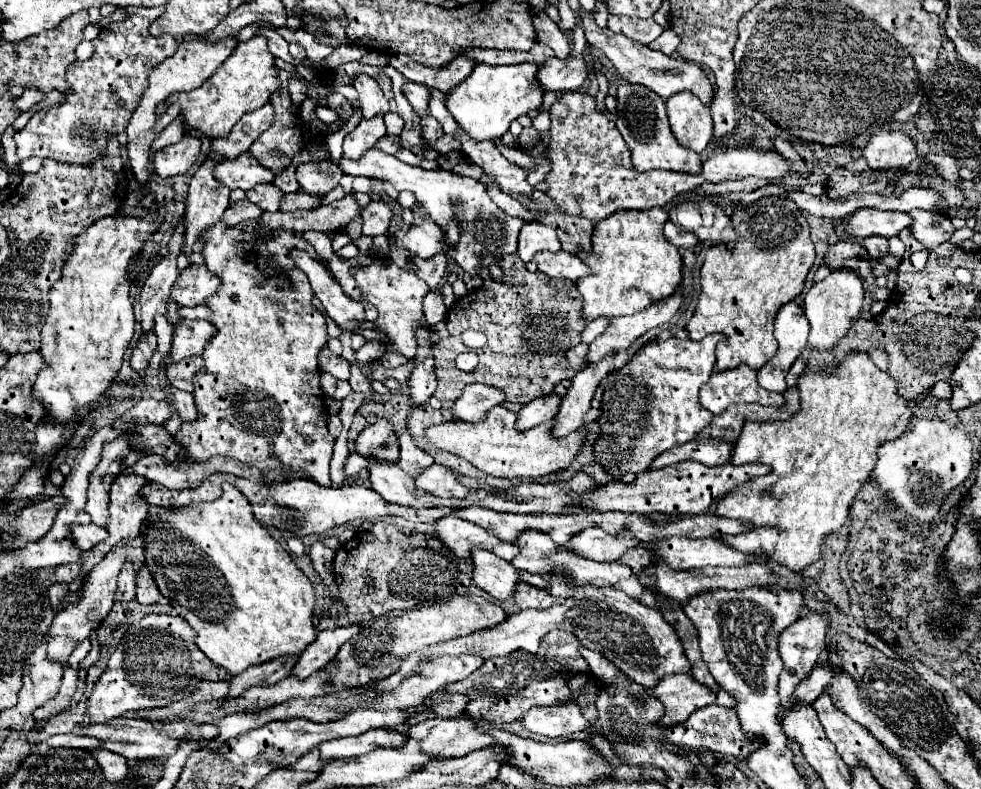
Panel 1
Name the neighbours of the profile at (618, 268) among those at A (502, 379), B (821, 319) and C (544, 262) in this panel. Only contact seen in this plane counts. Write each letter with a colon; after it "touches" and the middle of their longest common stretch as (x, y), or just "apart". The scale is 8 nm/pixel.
A: touches (583, 301)
B: apart
C: touches (586, 264)

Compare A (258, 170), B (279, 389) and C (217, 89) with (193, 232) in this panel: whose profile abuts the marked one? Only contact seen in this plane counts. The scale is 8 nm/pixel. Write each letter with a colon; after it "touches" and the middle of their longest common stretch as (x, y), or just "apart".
A: touches (218, 180)
B: touches (208, 226)
C: apart

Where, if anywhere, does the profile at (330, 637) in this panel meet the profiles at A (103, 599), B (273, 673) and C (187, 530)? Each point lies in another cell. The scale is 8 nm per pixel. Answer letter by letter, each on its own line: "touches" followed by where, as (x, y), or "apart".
A: apart
B: touches (295, 664)
C: touches (310, 643)

